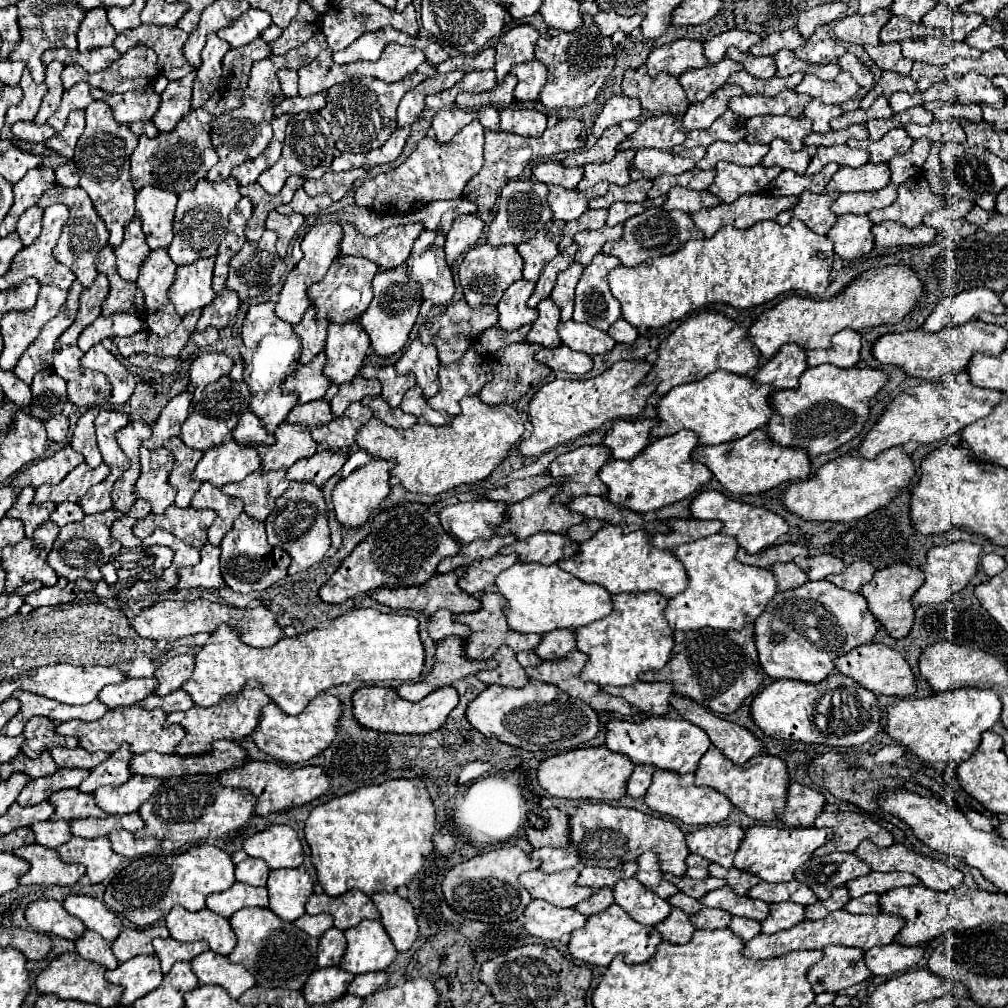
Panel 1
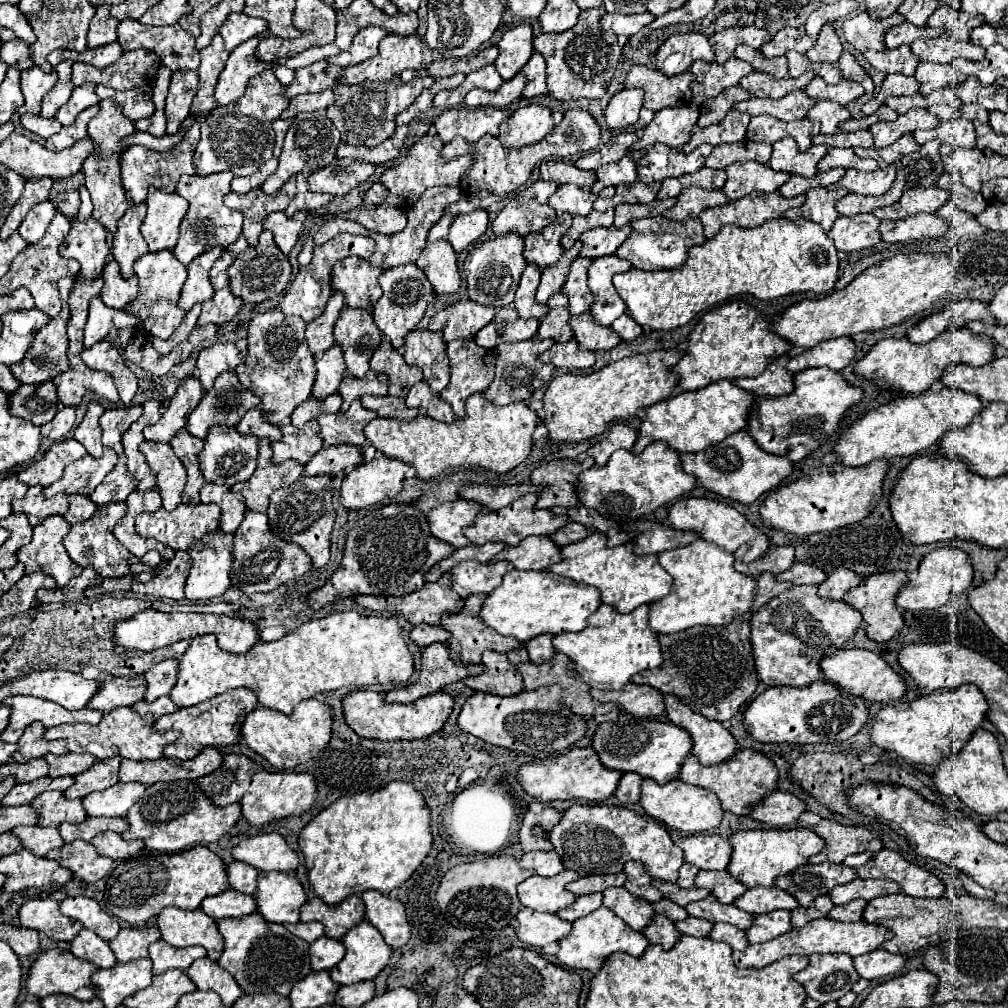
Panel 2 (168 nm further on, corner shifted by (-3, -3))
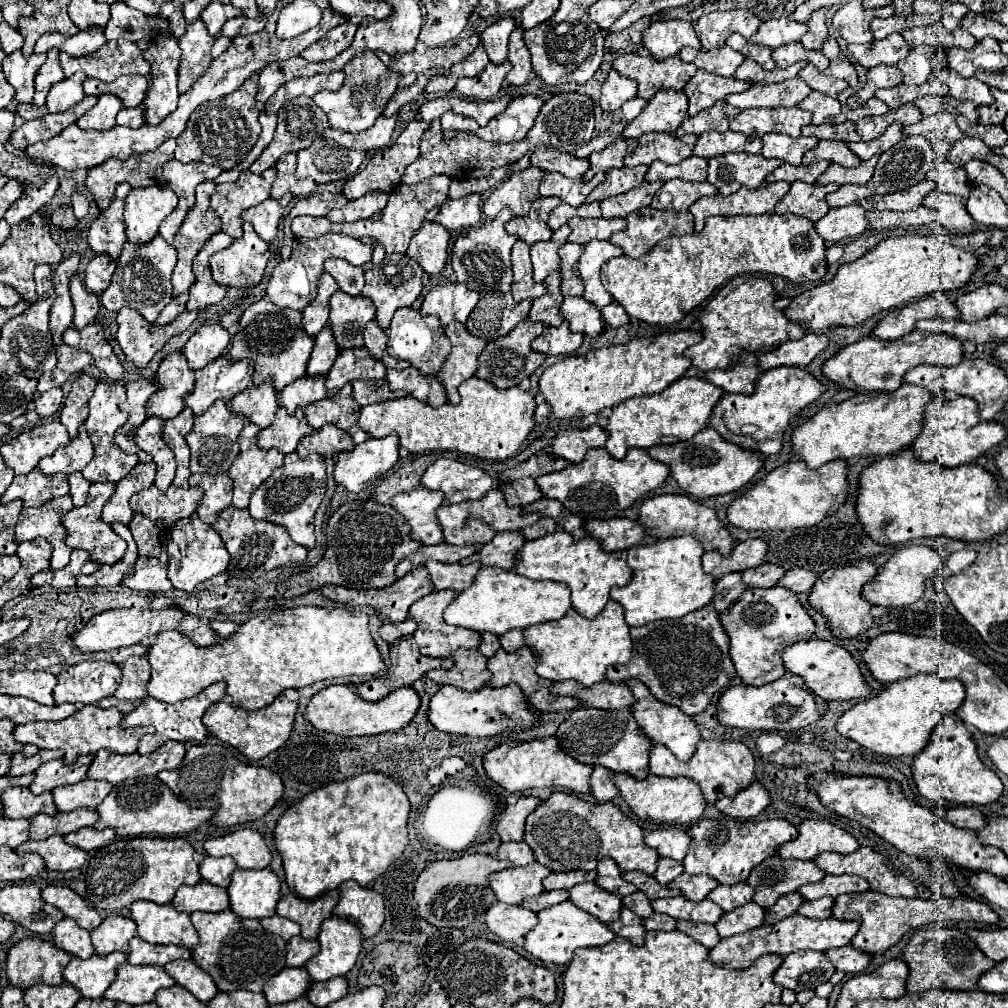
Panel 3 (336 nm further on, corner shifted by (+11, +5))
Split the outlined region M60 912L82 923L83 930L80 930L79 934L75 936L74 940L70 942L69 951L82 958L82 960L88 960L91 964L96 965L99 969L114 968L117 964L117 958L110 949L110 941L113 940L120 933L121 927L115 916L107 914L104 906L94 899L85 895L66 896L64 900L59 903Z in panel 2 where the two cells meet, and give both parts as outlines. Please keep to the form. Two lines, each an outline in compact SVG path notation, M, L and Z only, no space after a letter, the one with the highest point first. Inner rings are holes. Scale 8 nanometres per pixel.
M85 895L66 896L59 903L60 912L82 923L83 928L93 930L102 940L109 942L120 933L121 927L115 916L107 914L104 906Z
M83 928L69 944L69 951L74 956L88 960L99 969L114 968L117 964L117 958L111 951L109 942L102 940L93 930Z

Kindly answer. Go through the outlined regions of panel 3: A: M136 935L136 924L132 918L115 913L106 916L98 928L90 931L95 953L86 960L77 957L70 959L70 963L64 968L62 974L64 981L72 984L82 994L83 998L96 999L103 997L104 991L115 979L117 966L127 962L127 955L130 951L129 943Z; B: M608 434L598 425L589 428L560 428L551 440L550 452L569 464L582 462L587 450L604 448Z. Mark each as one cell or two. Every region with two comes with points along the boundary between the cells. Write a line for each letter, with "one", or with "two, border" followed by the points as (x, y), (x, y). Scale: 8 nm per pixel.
A: two, border (95, 953), (104, 954), (116, 950), (126, 955)
B: one

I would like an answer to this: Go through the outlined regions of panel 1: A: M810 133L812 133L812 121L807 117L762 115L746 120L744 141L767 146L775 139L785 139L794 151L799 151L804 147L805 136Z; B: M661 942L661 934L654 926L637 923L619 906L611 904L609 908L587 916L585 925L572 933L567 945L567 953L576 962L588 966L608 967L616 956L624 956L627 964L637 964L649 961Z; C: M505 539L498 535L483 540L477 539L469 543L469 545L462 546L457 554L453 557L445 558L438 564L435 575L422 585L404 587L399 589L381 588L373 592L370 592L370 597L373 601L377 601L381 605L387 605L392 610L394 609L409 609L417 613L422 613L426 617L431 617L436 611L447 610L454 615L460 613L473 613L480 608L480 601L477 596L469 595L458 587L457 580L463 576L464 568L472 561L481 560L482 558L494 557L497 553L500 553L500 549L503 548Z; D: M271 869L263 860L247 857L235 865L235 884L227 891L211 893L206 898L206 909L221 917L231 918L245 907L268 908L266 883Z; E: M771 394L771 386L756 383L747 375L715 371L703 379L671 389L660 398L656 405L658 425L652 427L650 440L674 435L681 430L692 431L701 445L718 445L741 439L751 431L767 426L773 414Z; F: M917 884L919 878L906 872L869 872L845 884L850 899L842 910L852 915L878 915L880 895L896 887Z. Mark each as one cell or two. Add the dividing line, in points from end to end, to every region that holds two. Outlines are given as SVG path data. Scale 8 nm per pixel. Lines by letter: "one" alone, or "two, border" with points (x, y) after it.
A: one
B: one
C: two, border (463, 568), (457, 567), (444, 573), (436, 572)
D: two, border (236, 882), (251, 885), (265, 886)
E: one
F: two, border (879, 896), (875, 892), (866, 892), (858, 897), (850, 898)

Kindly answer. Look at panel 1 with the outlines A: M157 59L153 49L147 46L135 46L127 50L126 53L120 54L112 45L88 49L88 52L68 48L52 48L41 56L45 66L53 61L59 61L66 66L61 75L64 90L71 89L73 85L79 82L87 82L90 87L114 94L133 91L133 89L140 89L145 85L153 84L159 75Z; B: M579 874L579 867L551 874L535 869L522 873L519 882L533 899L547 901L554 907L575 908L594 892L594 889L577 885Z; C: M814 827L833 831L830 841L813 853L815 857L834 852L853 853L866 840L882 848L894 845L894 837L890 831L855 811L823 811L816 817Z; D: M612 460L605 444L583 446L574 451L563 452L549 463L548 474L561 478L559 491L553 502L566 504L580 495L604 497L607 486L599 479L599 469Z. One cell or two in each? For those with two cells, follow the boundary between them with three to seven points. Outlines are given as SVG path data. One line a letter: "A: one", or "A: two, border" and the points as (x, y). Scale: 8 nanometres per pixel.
A: two, border (121, 56), (117, 57), (106, 68), (91, 73), (76, 63), (65, 65)
B: one
C: one
D: one

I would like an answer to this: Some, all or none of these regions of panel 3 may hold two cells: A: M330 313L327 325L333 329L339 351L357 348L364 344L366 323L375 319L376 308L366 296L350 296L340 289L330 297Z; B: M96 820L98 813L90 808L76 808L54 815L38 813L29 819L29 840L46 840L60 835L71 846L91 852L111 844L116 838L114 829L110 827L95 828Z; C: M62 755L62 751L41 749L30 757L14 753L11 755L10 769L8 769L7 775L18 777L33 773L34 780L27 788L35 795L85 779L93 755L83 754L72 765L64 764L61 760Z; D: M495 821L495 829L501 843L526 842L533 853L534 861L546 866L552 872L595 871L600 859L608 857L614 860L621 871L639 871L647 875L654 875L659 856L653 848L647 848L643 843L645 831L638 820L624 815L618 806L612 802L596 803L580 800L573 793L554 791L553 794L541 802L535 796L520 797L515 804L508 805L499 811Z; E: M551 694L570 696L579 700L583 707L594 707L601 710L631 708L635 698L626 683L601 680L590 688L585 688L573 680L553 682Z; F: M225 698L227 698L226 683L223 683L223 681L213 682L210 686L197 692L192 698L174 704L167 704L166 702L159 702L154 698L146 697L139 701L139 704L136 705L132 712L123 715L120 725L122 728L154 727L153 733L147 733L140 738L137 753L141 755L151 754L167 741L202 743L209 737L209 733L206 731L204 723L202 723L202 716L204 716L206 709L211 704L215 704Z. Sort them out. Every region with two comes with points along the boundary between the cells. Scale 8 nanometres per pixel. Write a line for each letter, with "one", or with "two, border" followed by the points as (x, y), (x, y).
A: one
B: two, border (93, 827), (81, 827), (62, 836)
C: two, border (60, 759), (56, 758), (45, 761), (32, 772)
D: two, border (541, 803), (525, 818), (522, 832), (523, 840)
E: one
F: one

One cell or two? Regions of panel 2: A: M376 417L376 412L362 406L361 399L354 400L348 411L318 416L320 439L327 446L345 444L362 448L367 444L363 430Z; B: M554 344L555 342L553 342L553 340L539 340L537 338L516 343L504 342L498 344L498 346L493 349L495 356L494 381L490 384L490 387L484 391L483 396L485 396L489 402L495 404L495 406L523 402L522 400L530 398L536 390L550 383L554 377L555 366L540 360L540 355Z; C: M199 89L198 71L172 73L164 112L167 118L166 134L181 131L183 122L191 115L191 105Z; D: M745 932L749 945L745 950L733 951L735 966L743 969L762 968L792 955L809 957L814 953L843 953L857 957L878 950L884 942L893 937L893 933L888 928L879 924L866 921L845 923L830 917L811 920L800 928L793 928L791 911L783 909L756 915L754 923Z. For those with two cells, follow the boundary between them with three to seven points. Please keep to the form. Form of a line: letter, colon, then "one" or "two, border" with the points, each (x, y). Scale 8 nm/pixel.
A: one
B: one
C: one
D: two, border (793, 928), (772, 939), (749, 944)

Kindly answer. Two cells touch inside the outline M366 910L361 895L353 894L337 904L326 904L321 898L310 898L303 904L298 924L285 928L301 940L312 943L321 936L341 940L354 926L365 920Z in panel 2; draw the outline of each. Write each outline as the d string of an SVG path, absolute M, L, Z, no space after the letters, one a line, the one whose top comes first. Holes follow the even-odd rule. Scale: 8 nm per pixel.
M353 894L337 904L326 904L321 898L310 898L300 911L301 922L322 922L325 935L341 940L354 926L365 920L366 910L361 895Z
M298 922L298 924L287 924L285 928L292 932L294 936L299 936L301 940L312 943L325 935L325 927L322 922Z

